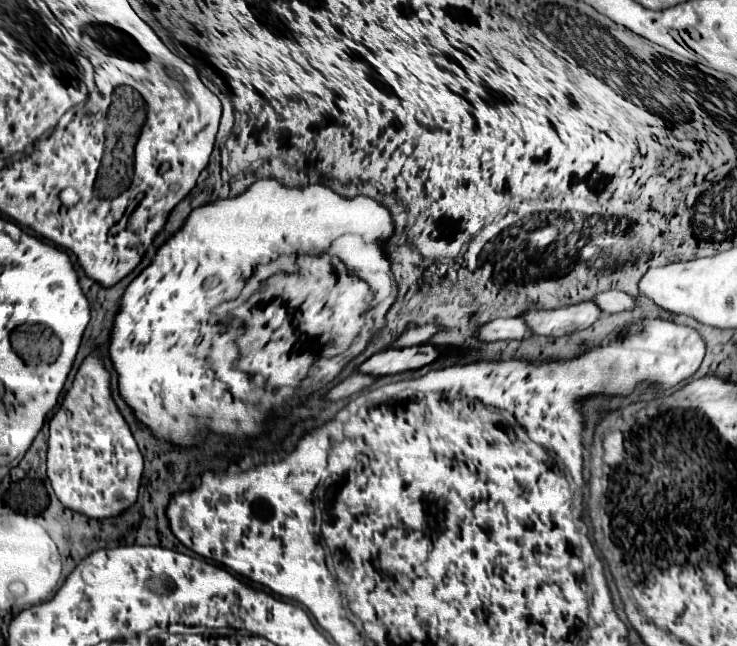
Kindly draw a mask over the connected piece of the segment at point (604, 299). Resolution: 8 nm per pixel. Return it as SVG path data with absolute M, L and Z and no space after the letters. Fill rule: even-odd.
M608 290L608 292L602 292L594 298L594 302L606 312L606 314L612 314L612 312L624 312L624 310L632 310L636 306L636 298L626 294L626 292L618 292L618 290Z

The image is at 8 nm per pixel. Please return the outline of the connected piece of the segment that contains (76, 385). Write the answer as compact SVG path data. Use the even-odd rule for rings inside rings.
M96 356L84 360L48 426L46 474L64 508L104 520L120 516L138 500L142 454L110 396L110 374Z

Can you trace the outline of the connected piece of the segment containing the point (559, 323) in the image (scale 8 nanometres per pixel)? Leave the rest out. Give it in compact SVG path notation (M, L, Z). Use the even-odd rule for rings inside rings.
M590 300L590 302L582 302L576 306L566 306L558 310L540 310L540 312L532 310L524 314L524 320L534 334L564 336L592 326L600 316L602 316L600 308L596 308L596 304Z

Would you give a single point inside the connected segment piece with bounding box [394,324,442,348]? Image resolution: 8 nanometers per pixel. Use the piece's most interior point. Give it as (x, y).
(420, 335)

